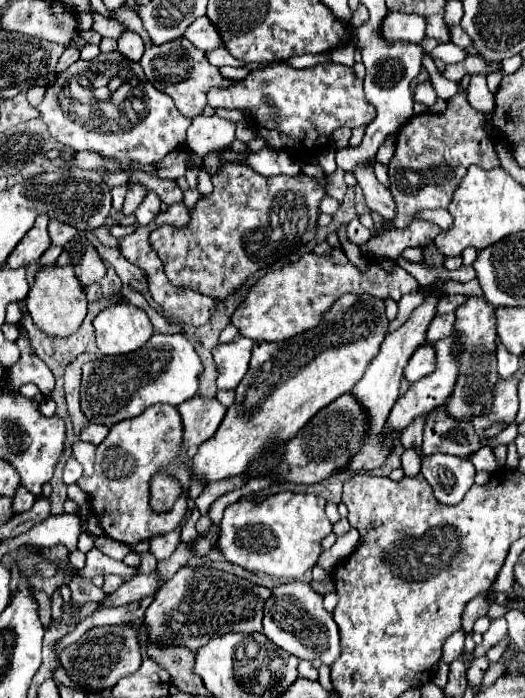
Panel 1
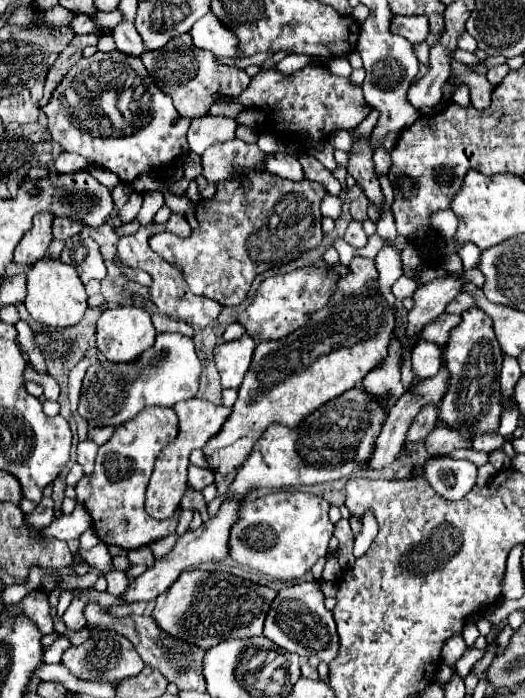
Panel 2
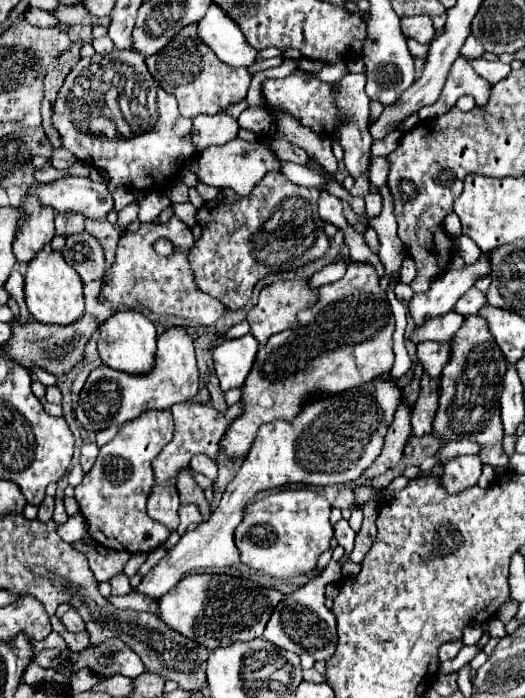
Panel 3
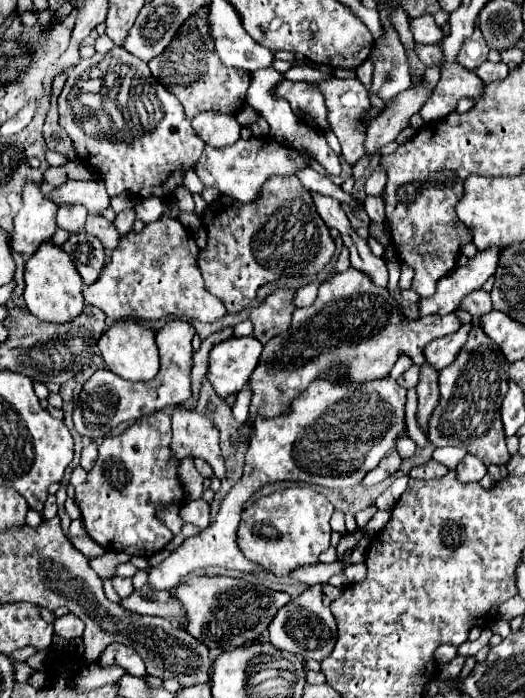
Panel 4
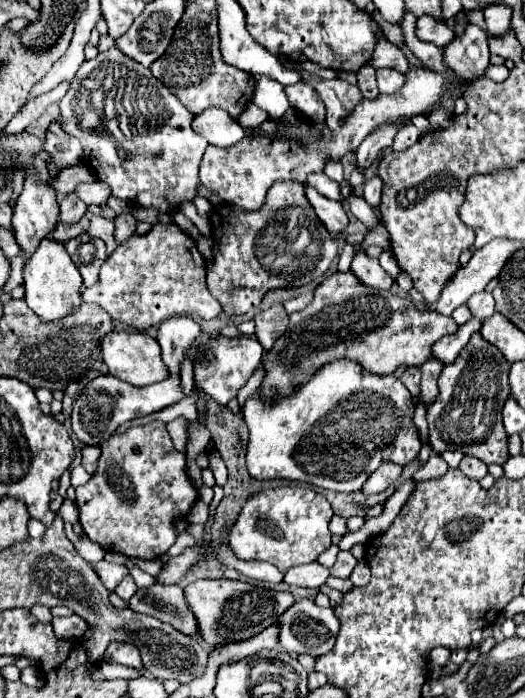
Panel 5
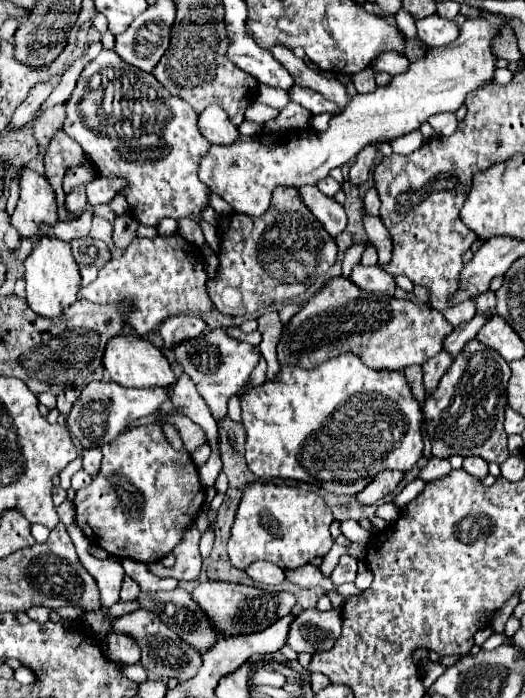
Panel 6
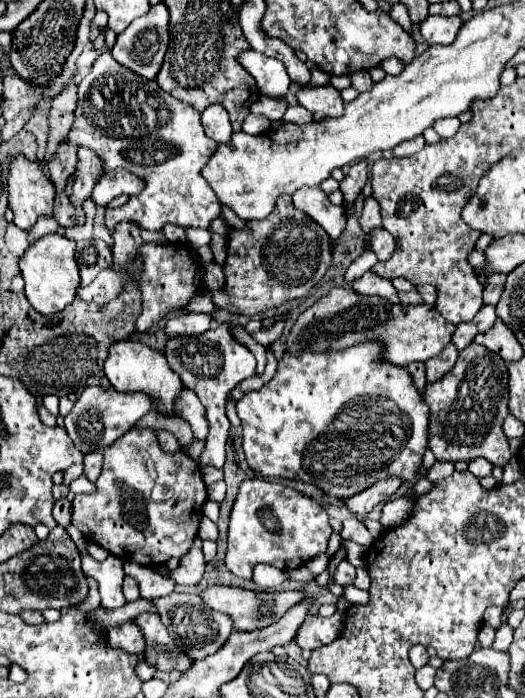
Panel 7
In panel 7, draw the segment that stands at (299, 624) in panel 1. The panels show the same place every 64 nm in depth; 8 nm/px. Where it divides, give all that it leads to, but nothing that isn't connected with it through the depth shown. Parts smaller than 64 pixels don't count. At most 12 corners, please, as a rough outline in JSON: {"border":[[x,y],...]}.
{"border":[[310,614],[296,634],[302,650],[336,640],[344,618]]}

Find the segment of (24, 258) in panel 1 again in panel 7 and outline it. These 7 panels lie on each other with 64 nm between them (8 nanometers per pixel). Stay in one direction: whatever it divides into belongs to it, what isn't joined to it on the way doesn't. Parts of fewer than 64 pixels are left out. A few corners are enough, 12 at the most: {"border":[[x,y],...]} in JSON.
{"border":[[18,154],[8,172],[14,224],[52,214],[54,184]]}

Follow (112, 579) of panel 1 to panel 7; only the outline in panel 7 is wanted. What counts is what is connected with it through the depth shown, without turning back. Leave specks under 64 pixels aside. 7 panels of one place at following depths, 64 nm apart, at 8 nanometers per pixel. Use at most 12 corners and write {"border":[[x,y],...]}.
{"border":[[124,576],[124,596],[132,602],[140,598],[136,580]]}

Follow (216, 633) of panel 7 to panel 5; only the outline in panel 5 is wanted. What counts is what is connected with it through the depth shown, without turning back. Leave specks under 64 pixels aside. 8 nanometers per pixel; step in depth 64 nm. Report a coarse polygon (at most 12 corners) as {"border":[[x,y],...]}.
{"border":[[178,584],[140,588],[128,604],[196,640]]}

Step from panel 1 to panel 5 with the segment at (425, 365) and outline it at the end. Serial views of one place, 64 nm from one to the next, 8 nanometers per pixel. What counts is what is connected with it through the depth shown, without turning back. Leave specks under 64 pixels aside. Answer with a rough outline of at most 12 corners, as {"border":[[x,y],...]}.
{"border":[[478,318],[432,346],[432,356],[450,364],[480,330]]}

